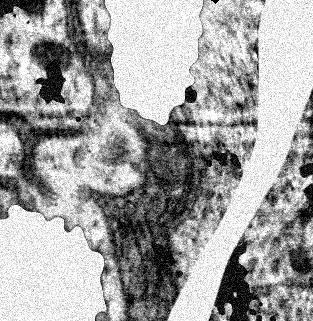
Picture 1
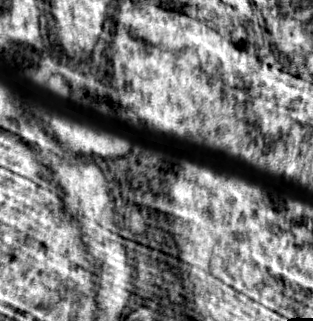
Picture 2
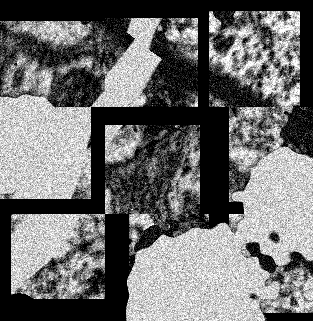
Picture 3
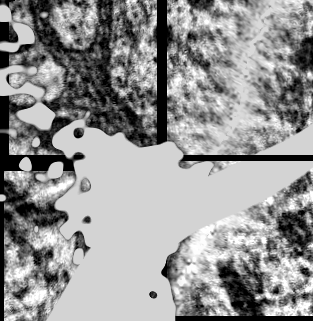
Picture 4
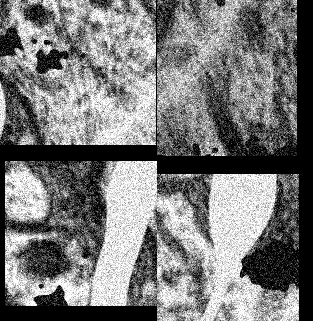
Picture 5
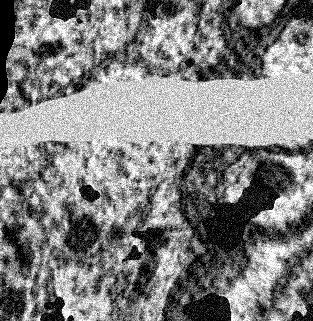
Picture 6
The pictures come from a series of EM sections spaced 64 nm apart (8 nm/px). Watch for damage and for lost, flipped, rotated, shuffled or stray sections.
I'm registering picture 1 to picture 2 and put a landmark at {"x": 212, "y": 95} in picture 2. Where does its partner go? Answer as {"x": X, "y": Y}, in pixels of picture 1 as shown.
{"x": 244, "y": 93}

